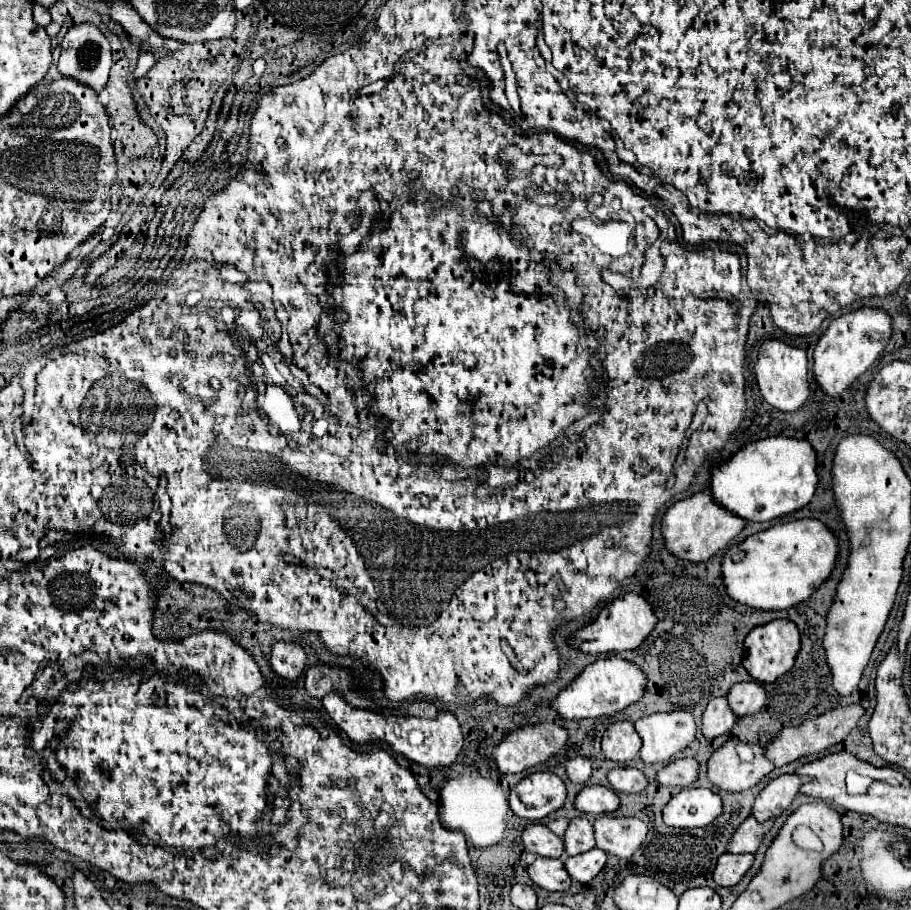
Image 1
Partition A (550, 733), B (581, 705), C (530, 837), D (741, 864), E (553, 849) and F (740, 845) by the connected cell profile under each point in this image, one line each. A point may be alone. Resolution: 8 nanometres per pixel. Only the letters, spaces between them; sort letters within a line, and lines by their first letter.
A
B
C E
D
F

